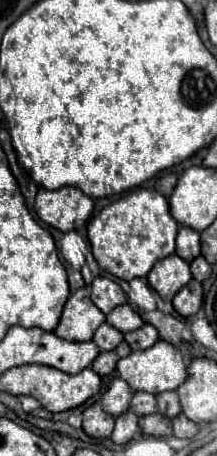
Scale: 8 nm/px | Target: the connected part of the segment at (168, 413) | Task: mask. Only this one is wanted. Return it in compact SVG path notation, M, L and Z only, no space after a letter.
M165 391L165 393L159 393L157 395L157 409L161 415L173 419L181 413L181 403L179 403L179 397L175 391Z

